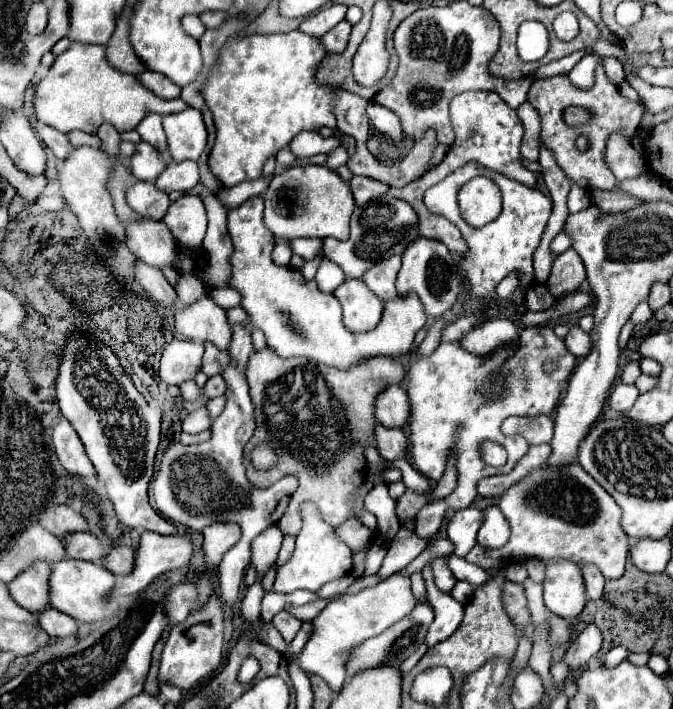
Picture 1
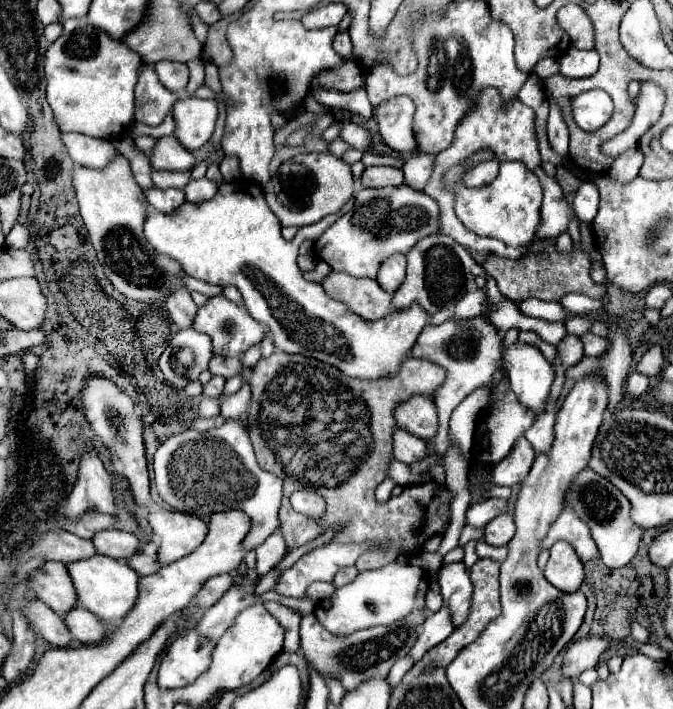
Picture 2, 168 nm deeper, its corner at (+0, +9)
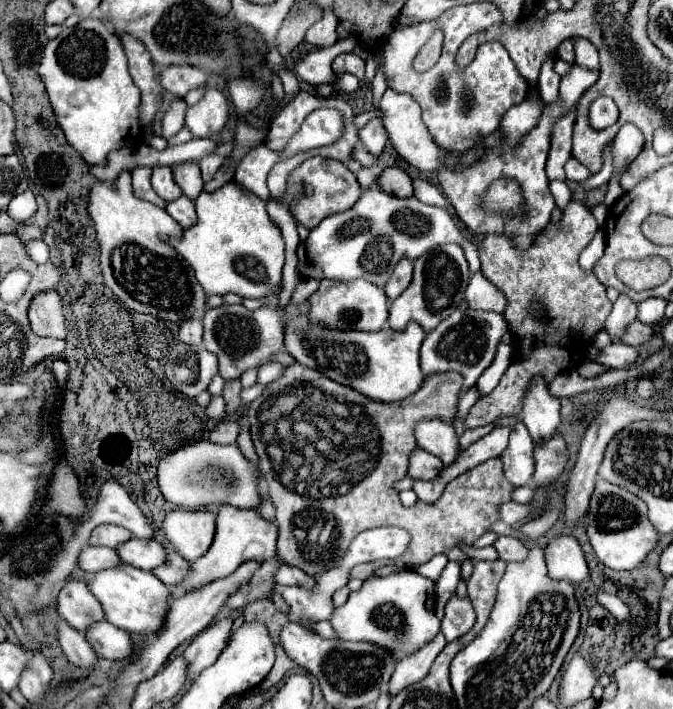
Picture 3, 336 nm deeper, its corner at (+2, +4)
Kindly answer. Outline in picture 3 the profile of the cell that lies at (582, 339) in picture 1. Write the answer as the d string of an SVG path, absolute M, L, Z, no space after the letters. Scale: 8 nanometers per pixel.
M613 343L605 349L601 349L601 355L597 357L599 363L609 365L611 369L621 369L621 367L629 367L637 361L639 351L635 347L623 345L623 343Z

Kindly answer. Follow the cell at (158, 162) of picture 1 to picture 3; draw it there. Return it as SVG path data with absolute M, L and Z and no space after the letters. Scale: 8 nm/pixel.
M181 163L179 167L173 167L175 183L181 187L183 195L189 199L197 199L199 193L203 191L203 179L201 179L201 169L197 163Z

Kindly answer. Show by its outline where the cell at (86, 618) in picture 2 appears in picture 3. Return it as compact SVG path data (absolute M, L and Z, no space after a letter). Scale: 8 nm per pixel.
M107 621L95 623L85 633L89 645L99 653L99 657L109 661L123 661L131 657L133 653L133 641L131 635Z

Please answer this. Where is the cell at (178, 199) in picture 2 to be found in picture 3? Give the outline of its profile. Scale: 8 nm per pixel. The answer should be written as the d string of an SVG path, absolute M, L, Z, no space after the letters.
M185 195L183 197L179 197L177 201L171 201L171 203L167 203L167 213L183 227L183 229L187 229L187 227L193 227L195 223L197 223L197 215L195 215L195 207L193 207L193 201L191 199L187 199Z

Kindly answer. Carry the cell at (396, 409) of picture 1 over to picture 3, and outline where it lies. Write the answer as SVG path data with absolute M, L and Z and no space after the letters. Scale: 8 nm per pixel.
M439 419L421 421L415 427L415 439L421 449L437 455L445 465L455 463L455 459L459 457L459 435L455 433L455 427L451 423Z

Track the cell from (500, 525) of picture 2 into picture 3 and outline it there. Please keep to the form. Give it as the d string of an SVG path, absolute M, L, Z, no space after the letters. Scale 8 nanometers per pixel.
M499 537L495 549L503 561L523 561L527 557L527 547L513 537Z

